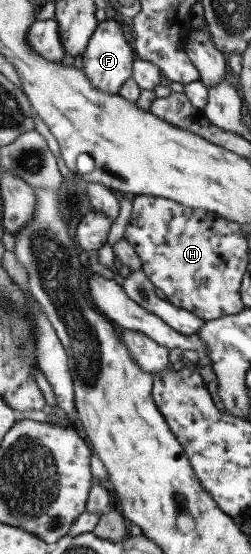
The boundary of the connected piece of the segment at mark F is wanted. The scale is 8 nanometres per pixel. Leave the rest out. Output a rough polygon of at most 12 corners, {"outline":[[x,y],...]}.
{"outline":[[102,21],[82,55],[99,90],[119,95],[135,70],[124,28]]}

